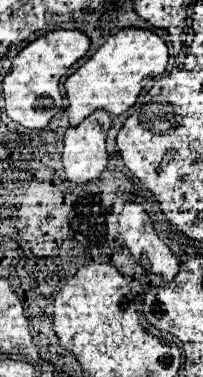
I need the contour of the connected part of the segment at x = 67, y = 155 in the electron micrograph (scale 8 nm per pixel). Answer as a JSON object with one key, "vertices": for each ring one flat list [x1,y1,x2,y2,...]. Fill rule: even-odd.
{"vertices":[[98,110,92,112,90,118,82,120,78,126,70,126,64,136,64,152,62,162,66,170,66,178,70,182,90,182,100,176,100,172,108,164,106,152,106,132,112,124,110,114]]}

